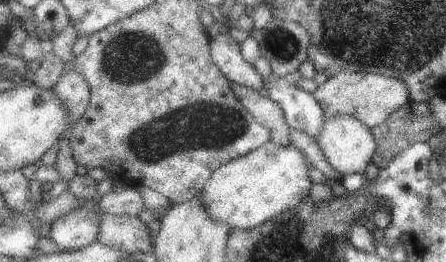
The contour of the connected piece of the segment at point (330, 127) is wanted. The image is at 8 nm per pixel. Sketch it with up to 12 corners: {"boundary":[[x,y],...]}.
{"boundary":[[327,116],[319,143],[343,175],[374,172],[378,140],[359,118]]}

